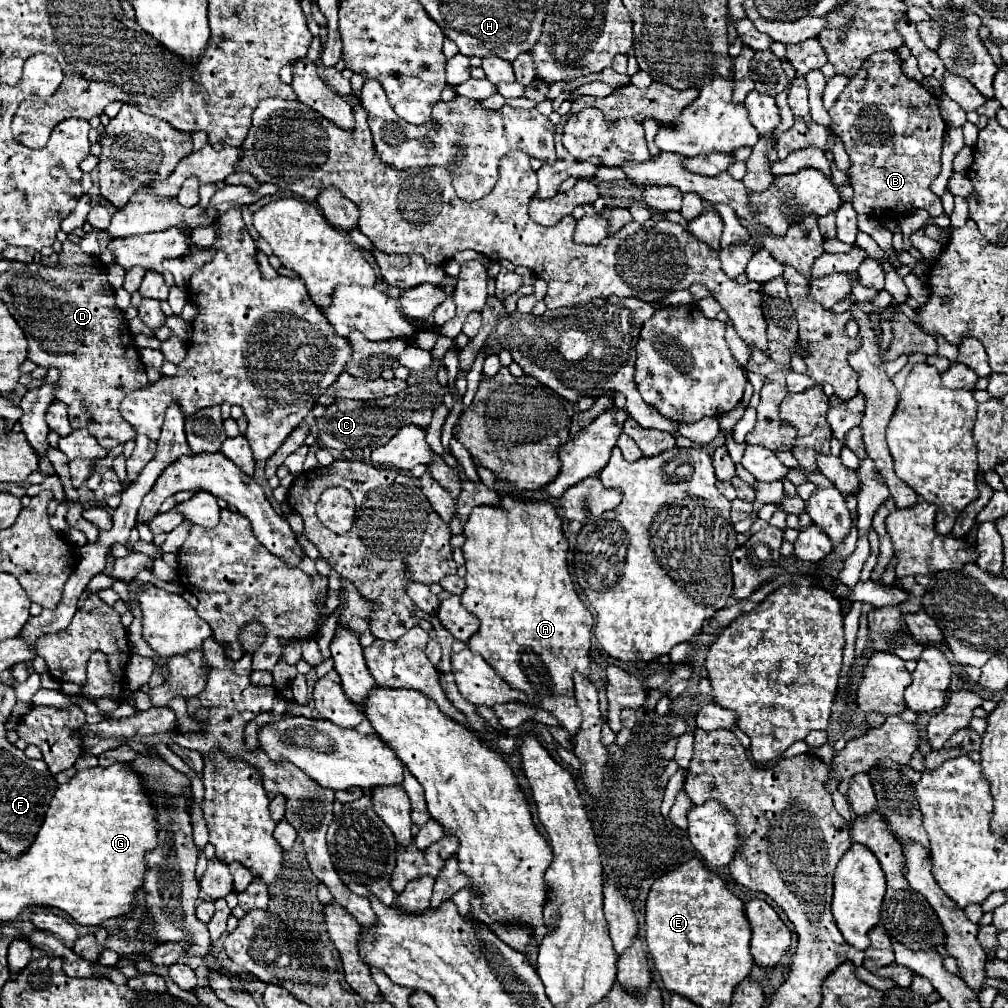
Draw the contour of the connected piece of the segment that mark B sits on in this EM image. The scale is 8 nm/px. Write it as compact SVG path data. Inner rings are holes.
M879 52L877 56L869 56L861 66L861 72L857 72L857 76L853 76L845 86L829 114L831 130L843 140L851 160L849 180L855 190L853 208L857 214L879 220L899 220L915 208L923 208L931 216L943 214L941 198L933 194L931 182L941 172L941 144L947 124L939 112L939 98L901 72L901 58L897 52Z

